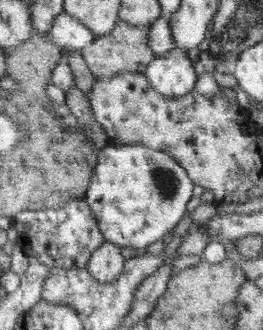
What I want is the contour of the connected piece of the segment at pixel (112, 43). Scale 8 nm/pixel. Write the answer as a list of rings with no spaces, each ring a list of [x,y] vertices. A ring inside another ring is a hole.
[[[120,21],[111,33],[95,38],[89,46],[82,48],[83,57],[95,80],[113,79],[120,73],[130,71],[144,74],[157,57],[149,46],[149,31],[151,27],[131,26]]]

